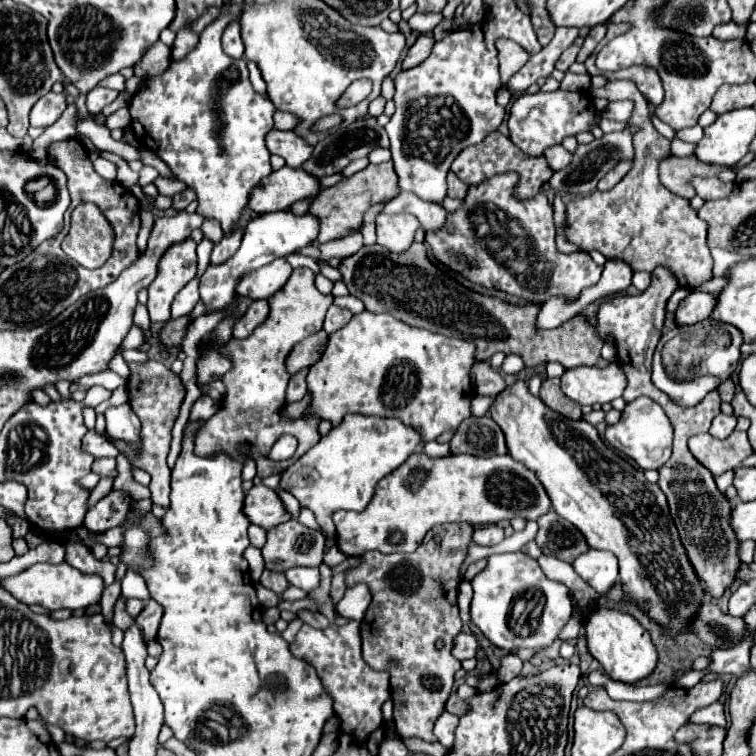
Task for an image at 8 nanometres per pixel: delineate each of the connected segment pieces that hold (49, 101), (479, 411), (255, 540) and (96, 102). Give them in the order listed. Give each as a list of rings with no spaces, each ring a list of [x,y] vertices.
[[[50,92],[46,94],[42,100],[38,100],[30,112],[30,126],[38,126],[38,128],[48,128],[52,126],[60,114],[66,108],[66,96],[64,94],[56,94]]]
[[[476,394],[476,396],[472,398],[472,402],[470,402],[470,410],[472,410],[474,416],[484,416],[484,414],[488,414],[490,404],[492,404],[492,398],[478,396],[478,394]]]
[[[250,524],[248,536],[250,536],[252,546],[256,546],[256,548],[262,548],[262,544],[266,542],[266,530],[264,528],[258,528],[256,524]]]
[[[94,88],[88,96],[86,96],[86,108],[90,114],[98,114],[104,106],[108,106],[110,102],[114,102],[118,96],[116,90],[108,90],[108,88]]]

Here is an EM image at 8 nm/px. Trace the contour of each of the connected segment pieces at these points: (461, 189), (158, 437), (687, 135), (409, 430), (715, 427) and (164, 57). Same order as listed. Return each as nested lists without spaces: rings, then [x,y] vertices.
[[[448,172],[448,196],[464,200],[466,192],[468,192],[468,186],[462,184],[462,180],[454,172]]]
[[[146,360],[146,362],[130,362],[130,378],[128,378],[128,404],[132,406],[132,410],[136,412],[136,416],[142,422],[142,430],[140,430],[140,446],[138,450],[134,450],[130,444],[122,442],[122,440],[112,440],[112,444],[124,452],[124,456],[130,460],[130,464],[136,464],[138,468],[146,470],[152,476],[152,484],[150,484],[150,492],[152,492],[152,500],[160,506],[170,506],[170,468],[166,466],[166,456],[170,450],[170,440],[172,440],[172,426],[178,418],[178,410],[180,404],[184,400],[184,386],[178,374],[174,374],[170,368],[166,368],[162,362],[158,360]]]
[[[692,126],[692,128],[684,128],[684,130],[680,130],[680,132],[676,132],[676,136],[678,138],[682,138],[682,140],[686,140],[686,142],[700,142],[700,138],[702,138],[702,128],[700,126]]]
[[[348,414],[340,426],[332,428],[330,434],[282,472],[280,486],[290,490],[302,506],[316,514],[322,530],[328,532],[328,542],[336,542],[336,530],[330,514],[334,510],[364,510],[374,494],[374,486],[386,474],[396,470],[416,448],[420,446],[420,430],[404,424],[398,418]]]
[[[718,414],[712,422],[712,428],[710,428],[710,434],[714,438],[728,438],[732,434],[732,430],[736,428],[736,416],[726,416],[726,414]]]
[[[156,42],[152,48],[148,48],[142,60],[134,64],[134,76],[156,76],[162,72],[162,68],[166,68],[166,64],[170,64],[170,48],[162,42]]]

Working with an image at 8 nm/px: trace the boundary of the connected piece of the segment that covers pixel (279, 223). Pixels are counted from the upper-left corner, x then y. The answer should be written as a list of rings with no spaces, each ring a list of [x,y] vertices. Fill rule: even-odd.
[[[282,210],[282,212],[262,214],[254,220],[250,220],[244,230],[242,246],[238,248],[238,252],[220,266],[208,266],[208,270],[200,278],[200,300],[206,306],[204,314],[224,310],[230,304],[230,300],[234,298],[234,286],[238,286],[238,282],[244,274],[258,270],[276,258],[286,258],[288,254],[308,246],[316,236],[318,236],[318,220],[310,214],[294,216],[292,212]]]

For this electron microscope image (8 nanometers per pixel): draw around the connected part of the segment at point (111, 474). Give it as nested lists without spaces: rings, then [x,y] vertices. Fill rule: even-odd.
[[[98,458],[94,464],[92,464],[92,472],[96,472],[100,478],[116,478],[118,470],[116,470],[116,458]]]

